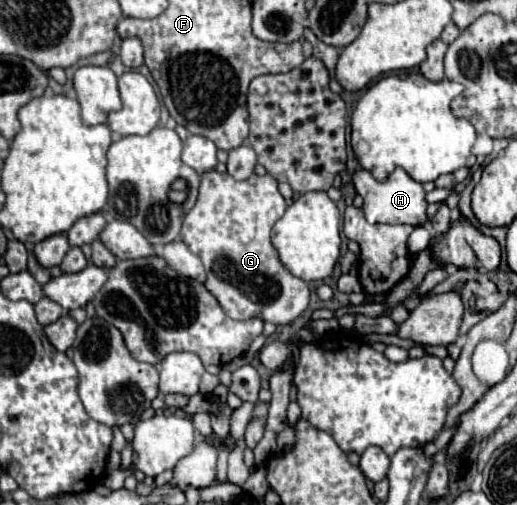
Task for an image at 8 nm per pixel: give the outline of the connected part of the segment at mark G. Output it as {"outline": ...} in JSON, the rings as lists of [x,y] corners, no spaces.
{"outline":[[[208,171],[202,175],[200,183],[200,195],[196,199],[196,205],[186,213],[180,241],[188,245],[192,253],[196,253],[206,269],[206,289],[218,299],[224,313],[232,319],[250,319],[258,317],[264,321],[270,321],[274,325],[288,325],[296,317],[302,315],[302,311],[308,307],[310,291],[308,285],[294,277],[278,259],[278,251],[274,249],[270,241],[270,233],[274,223],[284,215],[286,203],[284,197],[278,191],[278,181],[270,175],[258,177],[252,175],[246,181],[236,181],[228,173]]]}

